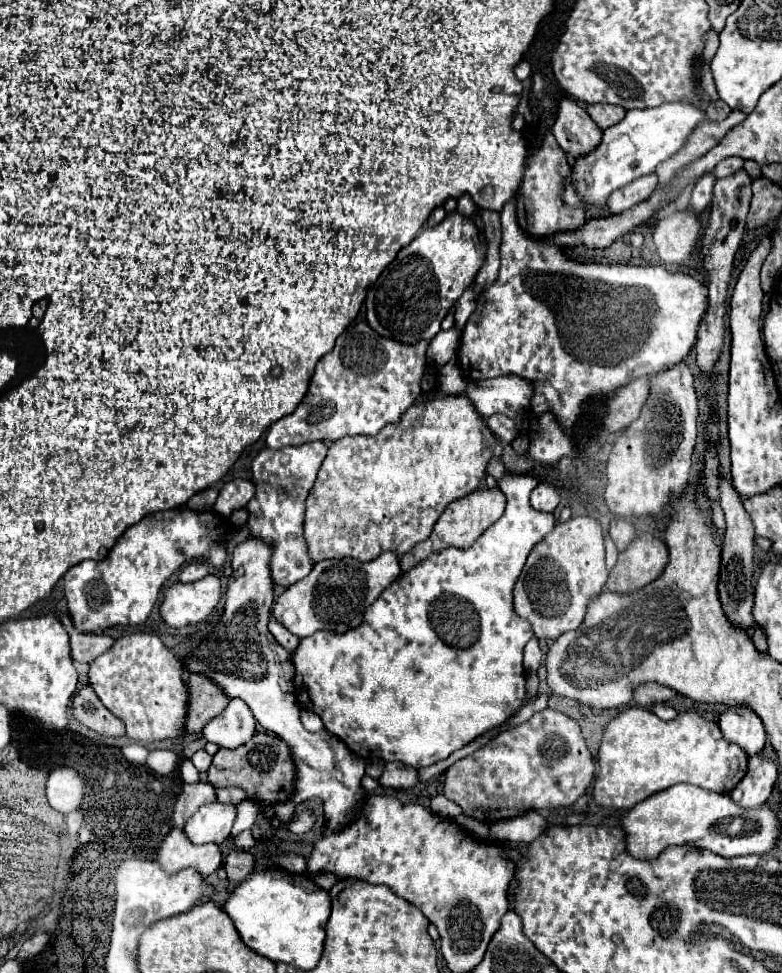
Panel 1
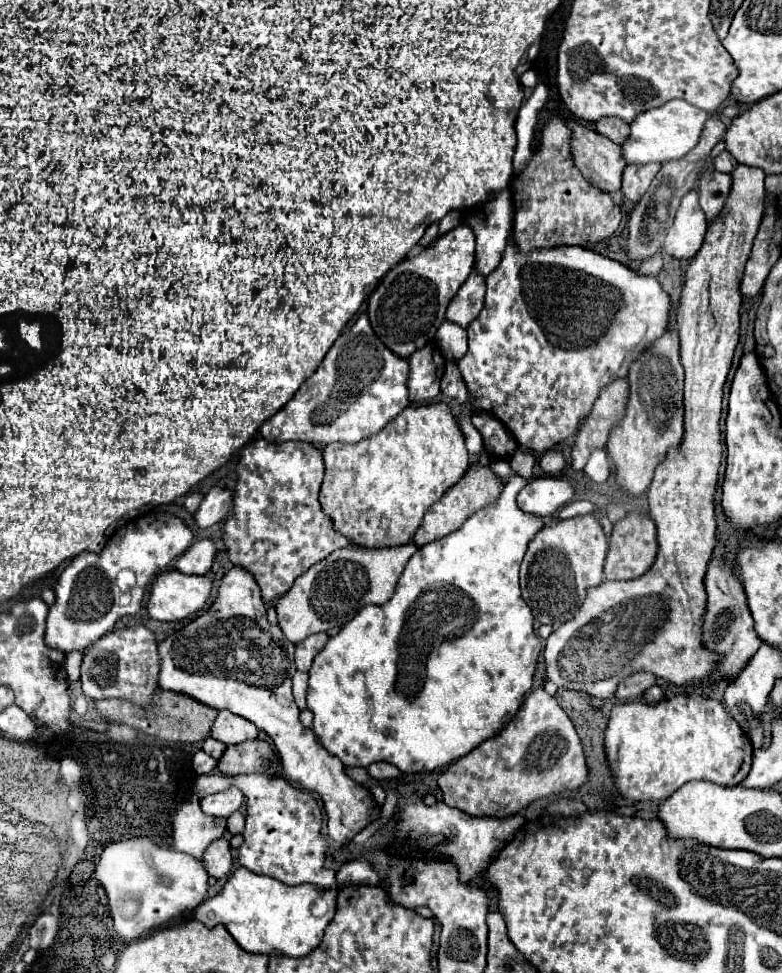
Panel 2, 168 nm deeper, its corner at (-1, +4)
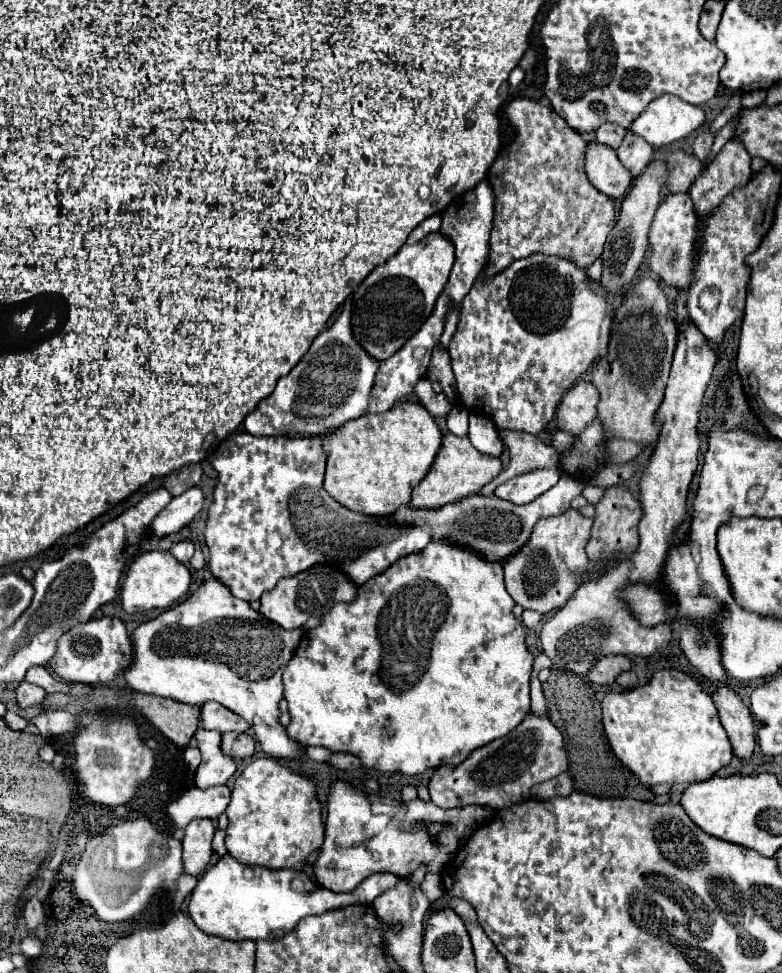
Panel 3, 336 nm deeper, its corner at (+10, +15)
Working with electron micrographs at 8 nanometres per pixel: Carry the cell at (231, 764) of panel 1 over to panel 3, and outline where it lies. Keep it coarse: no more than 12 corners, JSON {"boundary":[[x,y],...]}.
{"boundary":[[222,734],[222,752],[232,758],[254,754],[250,734]]}

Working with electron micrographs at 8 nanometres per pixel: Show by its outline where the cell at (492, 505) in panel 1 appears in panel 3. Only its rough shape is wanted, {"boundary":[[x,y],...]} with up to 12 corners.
{"boundary":[[444,432],[442,448],[412,490],[412,508],[474,494],[502,470],[468,437]]}

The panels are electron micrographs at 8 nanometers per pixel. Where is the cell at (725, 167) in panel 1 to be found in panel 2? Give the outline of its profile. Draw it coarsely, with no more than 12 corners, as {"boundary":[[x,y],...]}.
{"boundary":[[727,151],[713,159],[715,169],[733,173],[739,163]]}

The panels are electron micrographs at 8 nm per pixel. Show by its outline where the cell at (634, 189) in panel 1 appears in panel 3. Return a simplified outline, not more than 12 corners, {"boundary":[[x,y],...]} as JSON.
{"boundary":[[626,132],[616,150],[636,178],[652,160],[654,148]]}

